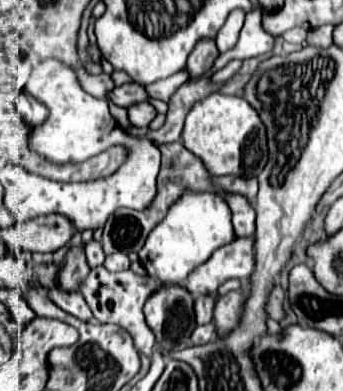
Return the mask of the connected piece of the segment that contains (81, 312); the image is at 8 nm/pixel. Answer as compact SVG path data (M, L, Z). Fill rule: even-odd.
M58 287L54 293L48 291L48 295L50 295L50 299L52 299L60 309L64 309L66 313L70 313L70 315L82 319L82 321L90 321L90 319L94 317L92 311L90 311L90 307L88 307L88 303L86 303L86 299L84 299L80 293L64 293L64 291Z

